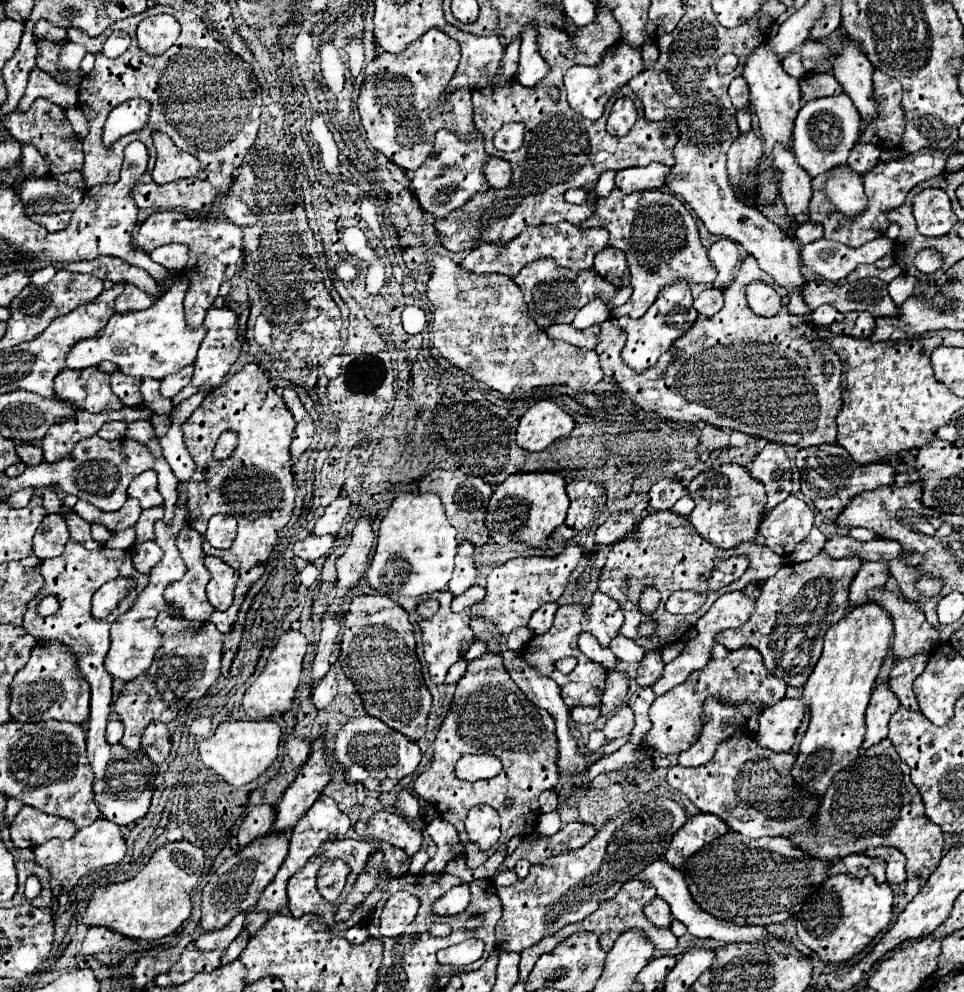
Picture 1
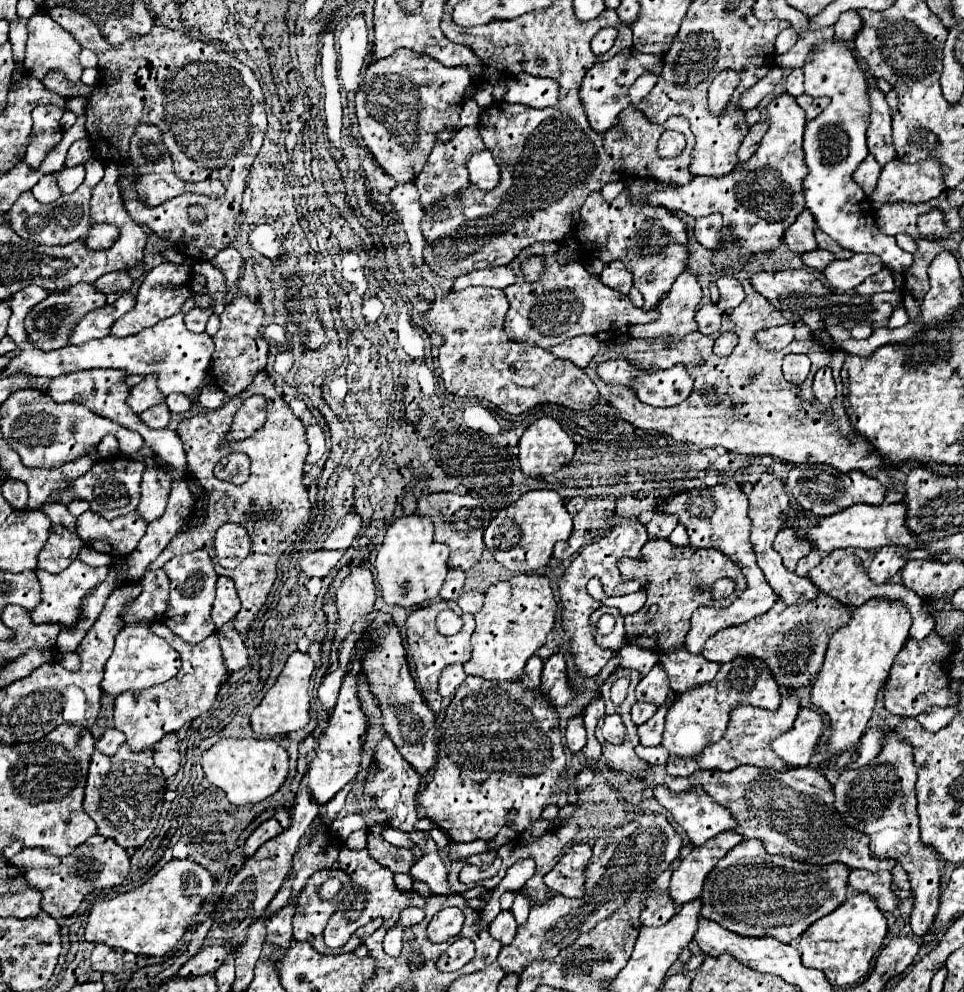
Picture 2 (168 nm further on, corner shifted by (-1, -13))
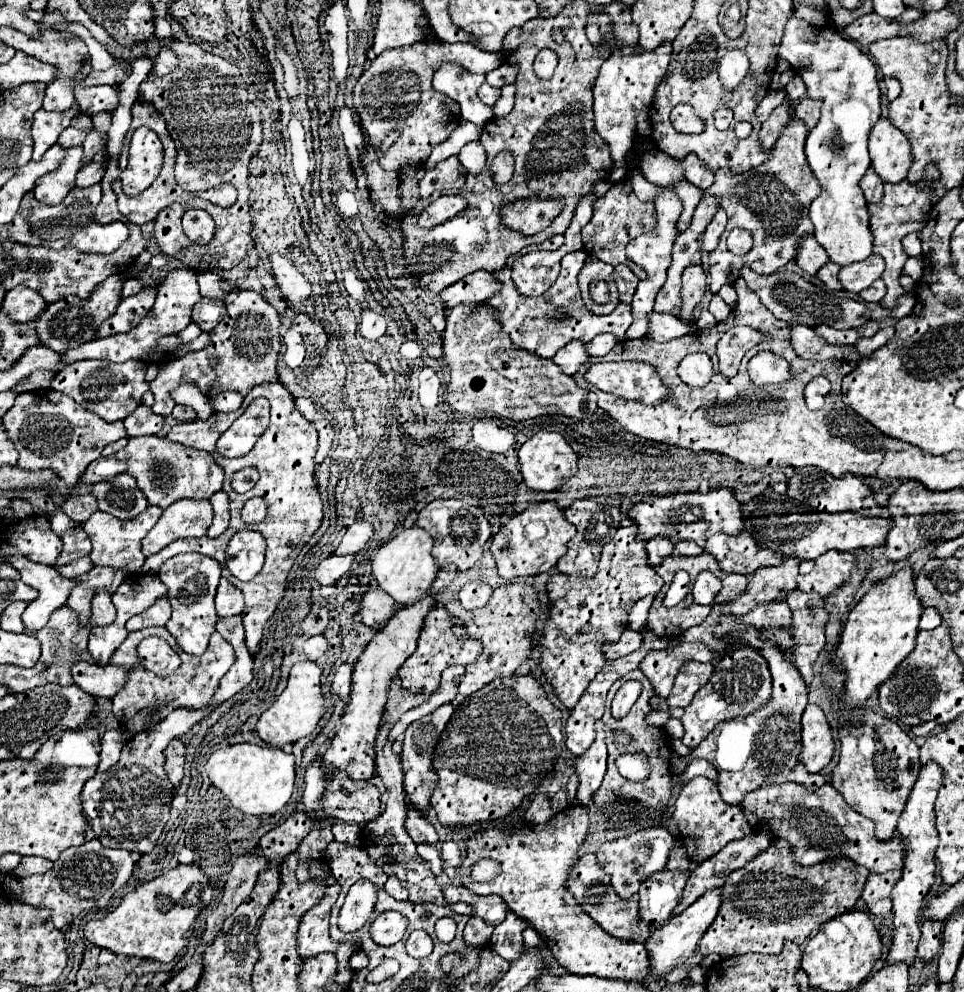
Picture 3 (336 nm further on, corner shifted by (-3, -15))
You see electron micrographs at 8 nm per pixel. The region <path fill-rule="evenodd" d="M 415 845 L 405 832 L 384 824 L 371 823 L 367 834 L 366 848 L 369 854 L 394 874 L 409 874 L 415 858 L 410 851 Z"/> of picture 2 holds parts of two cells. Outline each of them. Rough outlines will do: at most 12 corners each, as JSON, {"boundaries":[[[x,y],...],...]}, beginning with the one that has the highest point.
{"boundaries":[[[384,824],[369,826],[369,854],[394,874],[409,874],[416,861],[410,849],[385,842]],[[384,827],[385,842],[410,849],[415,845],[405,832]]]}

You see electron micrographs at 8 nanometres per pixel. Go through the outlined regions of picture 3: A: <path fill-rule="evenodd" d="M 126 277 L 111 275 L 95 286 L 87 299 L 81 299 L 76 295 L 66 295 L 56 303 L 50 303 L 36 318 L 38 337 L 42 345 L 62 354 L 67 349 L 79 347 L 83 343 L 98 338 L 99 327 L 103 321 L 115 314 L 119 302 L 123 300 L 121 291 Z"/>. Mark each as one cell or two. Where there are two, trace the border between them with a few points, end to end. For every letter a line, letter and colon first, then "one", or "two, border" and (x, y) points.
A: one

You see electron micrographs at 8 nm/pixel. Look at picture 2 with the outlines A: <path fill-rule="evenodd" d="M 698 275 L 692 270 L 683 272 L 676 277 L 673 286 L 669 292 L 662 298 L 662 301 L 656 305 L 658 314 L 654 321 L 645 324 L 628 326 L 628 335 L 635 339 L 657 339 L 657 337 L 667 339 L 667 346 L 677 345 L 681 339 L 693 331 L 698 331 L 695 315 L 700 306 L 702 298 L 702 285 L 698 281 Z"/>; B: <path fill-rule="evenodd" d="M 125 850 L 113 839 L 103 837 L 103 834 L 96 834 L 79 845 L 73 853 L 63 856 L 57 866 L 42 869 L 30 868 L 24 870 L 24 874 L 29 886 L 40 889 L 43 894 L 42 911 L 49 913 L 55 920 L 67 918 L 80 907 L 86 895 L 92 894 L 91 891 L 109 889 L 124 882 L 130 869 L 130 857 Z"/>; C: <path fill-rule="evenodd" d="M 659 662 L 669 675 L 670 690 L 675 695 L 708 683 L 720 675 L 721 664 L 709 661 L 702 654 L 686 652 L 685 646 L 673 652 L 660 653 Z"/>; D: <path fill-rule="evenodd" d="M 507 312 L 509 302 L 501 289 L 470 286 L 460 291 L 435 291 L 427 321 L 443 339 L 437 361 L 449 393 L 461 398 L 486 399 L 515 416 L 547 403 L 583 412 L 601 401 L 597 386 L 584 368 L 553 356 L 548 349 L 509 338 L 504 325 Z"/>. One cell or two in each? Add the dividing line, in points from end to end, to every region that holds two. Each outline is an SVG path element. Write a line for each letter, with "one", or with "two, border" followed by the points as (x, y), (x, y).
A: one
B: one
C: one
D: one

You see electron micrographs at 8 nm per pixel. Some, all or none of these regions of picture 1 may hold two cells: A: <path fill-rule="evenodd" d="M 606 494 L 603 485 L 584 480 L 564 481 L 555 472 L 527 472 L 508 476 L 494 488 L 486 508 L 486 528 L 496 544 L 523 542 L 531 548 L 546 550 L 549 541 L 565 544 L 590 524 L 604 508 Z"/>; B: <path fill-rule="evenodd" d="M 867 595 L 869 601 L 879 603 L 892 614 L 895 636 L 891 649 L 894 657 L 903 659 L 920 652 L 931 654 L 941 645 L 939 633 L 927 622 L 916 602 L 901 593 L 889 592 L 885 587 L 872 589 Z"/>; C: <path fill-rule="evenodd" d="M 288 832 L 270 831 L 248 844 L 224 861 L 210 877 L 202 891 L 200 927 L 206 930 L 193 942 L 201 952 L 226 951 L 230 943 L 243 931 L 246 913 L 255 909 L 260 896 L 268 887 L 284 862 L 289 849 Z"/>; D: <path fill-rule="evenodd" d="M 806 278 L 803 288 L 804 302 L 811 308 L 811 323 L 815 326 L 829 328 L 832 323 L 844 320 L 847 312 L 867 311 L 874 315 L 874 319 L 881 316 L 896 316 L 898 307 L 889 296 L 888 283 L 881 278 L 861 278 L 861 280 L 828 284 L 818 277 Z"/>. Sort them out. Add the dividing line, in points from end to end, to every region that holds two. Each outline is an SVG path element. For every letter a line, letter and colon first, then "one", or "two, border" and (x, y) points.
A: two, border (567, 483), (565, 492), (569, 506), (564, 521), (550, 535), (550, 540)
B: one
C: two, border (245, 913), (241, 911), (222, 927), (206, 930)
D: two, border (812, 311), (819, 305), (829, 303), (843, 315)

